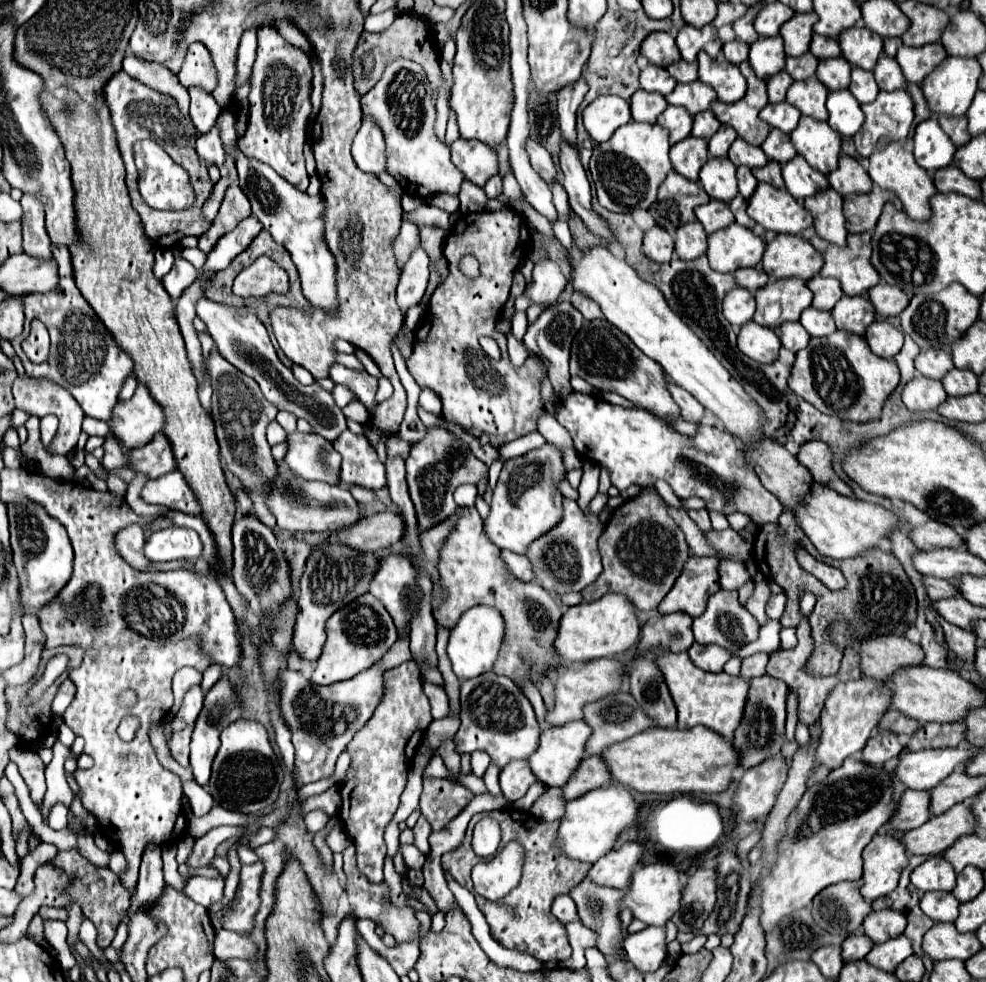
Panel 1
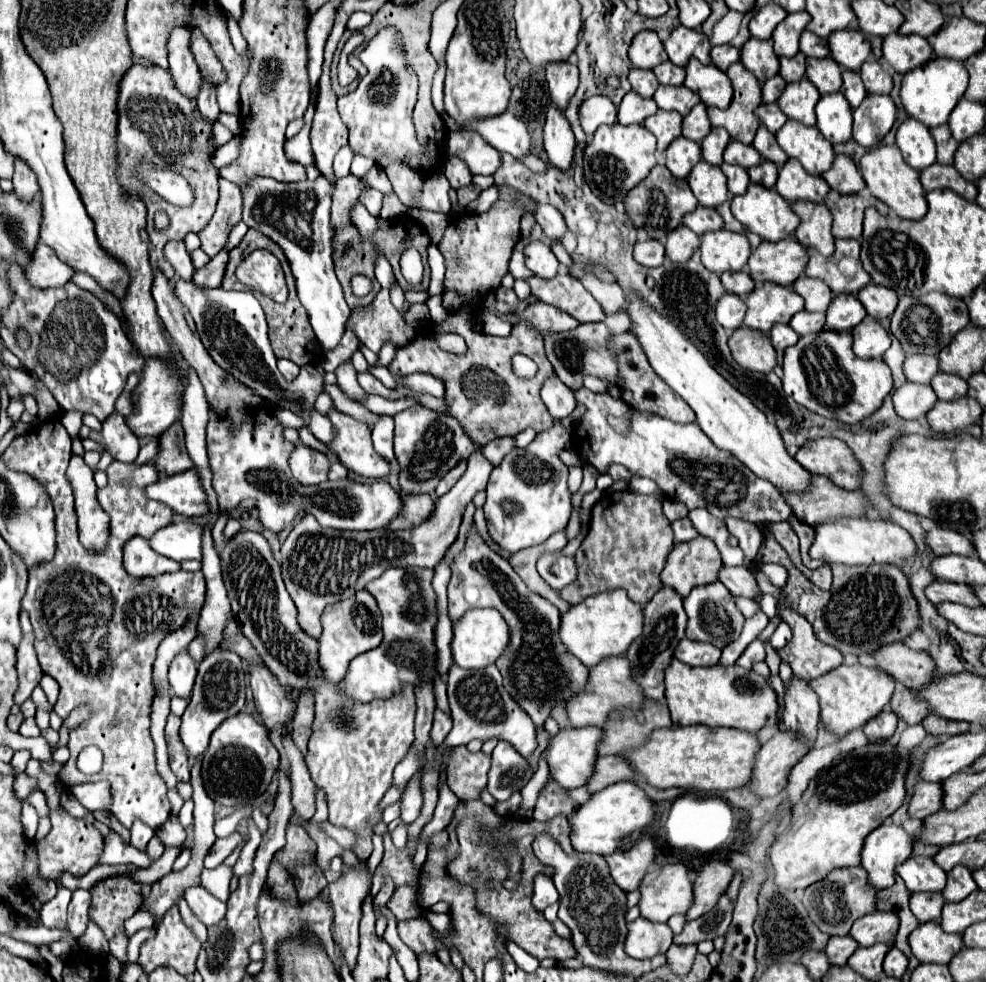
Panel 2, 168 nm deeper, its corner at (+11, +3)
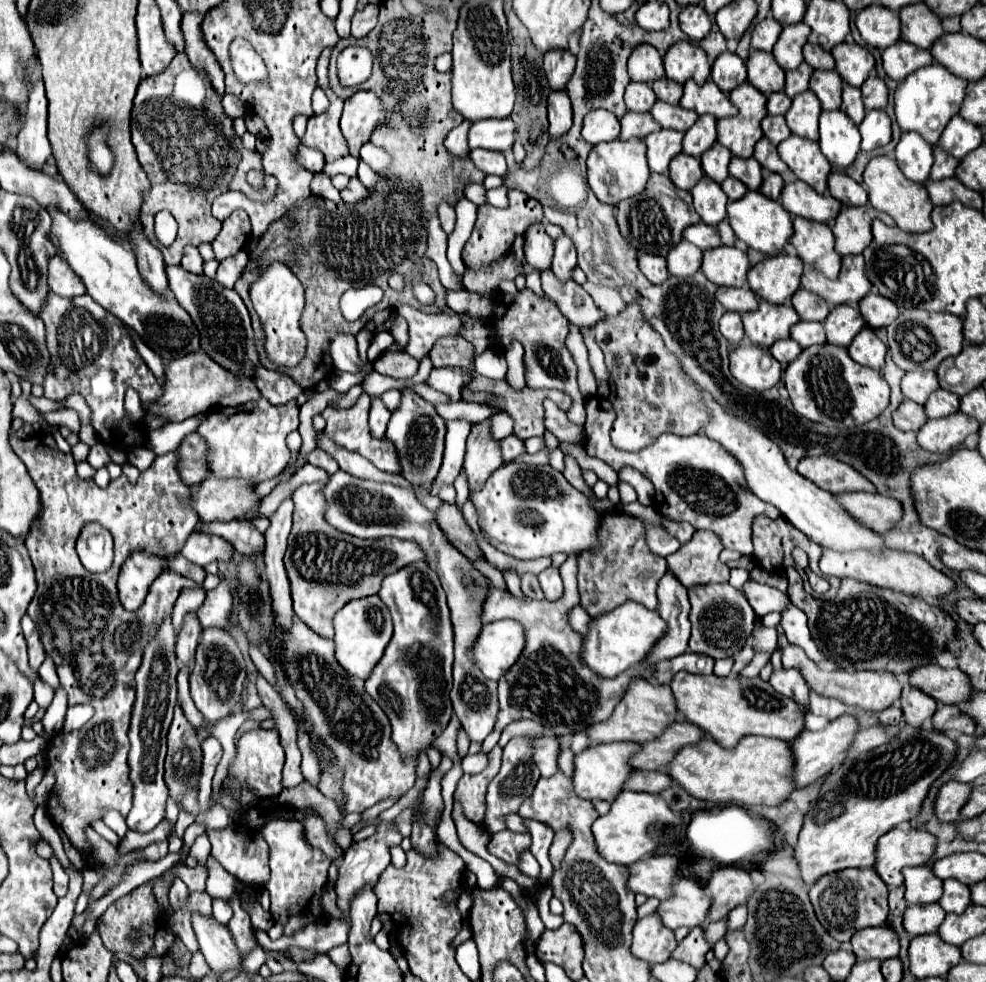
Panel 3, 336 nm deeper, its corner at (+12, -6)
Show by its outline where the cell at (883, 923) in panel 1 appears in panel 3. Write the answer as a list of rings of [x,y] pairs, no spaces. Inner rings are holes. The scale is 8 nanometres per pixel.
[[[880,925],[880,927],[866,927],[854,933],[852,937],[852,951],[854,955],[864,961],[864,959],[890,959],[898,957],[898,935],[892,927]]]

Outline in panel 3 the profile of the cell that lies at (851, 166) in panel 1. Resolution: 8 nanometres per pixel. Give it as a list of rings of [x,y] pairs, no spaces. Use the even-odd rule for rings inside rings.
[[[844,171],[830,173],[828,191],[842,205],[866,205],[868,203],[866,189],[860,183],[856,183],[852,177],[848,177]]]

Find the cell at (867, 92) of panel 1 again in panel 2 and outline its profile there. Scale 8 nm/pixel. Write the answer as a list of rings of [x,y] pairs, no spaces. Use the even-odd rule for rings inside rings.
[[[843,70],[843,86],[841,86],[841,92],[843,92],[843,96],[849,100],[849,104],[853,108],[857,108],[863,102],[863,98],[867,96],[865,86],[861,82],[861,76],[857,72],[851,72],[851,70]]]

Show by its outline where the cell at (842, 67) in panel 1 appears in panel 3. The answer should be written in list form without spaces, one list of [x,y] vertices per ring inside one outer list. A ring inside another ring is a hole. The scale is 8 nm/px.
[[[816,69],[810,77],[810,91],[816,93],[816,97],[822,103],[822,109],[838,109],[842,99],[842,79],[840,75],[832,69],[832,71],[820,71]]]

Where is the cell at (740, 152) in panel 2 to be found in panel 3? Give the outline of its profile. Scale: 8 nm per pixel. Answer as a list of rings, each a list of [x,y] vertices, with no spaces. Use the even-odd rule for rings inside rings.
[[[732,157],[728,169],[730,169],[730,175],[740,179],[748,189],[758,189],[762,183],[762,167],[754,157],[750,159]]]

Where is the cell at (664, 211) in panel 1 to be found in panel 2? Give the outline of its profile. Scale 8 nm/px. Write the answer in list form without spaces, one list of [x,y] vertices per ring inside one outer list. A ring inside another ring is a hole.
[[[655,166],[651,170],[651,174],[643,182],[639,182],[639,186],[635,186],[627,192],[625,208],[627,208],[627,216],[633,220],[635,228],[645,230],[647,236],[653,240],[663,242],[671,230],[681,226],[683,216],[697,208],[697,198],[693,196],[693,192],[685,180],[677,180],[665,166]]]

